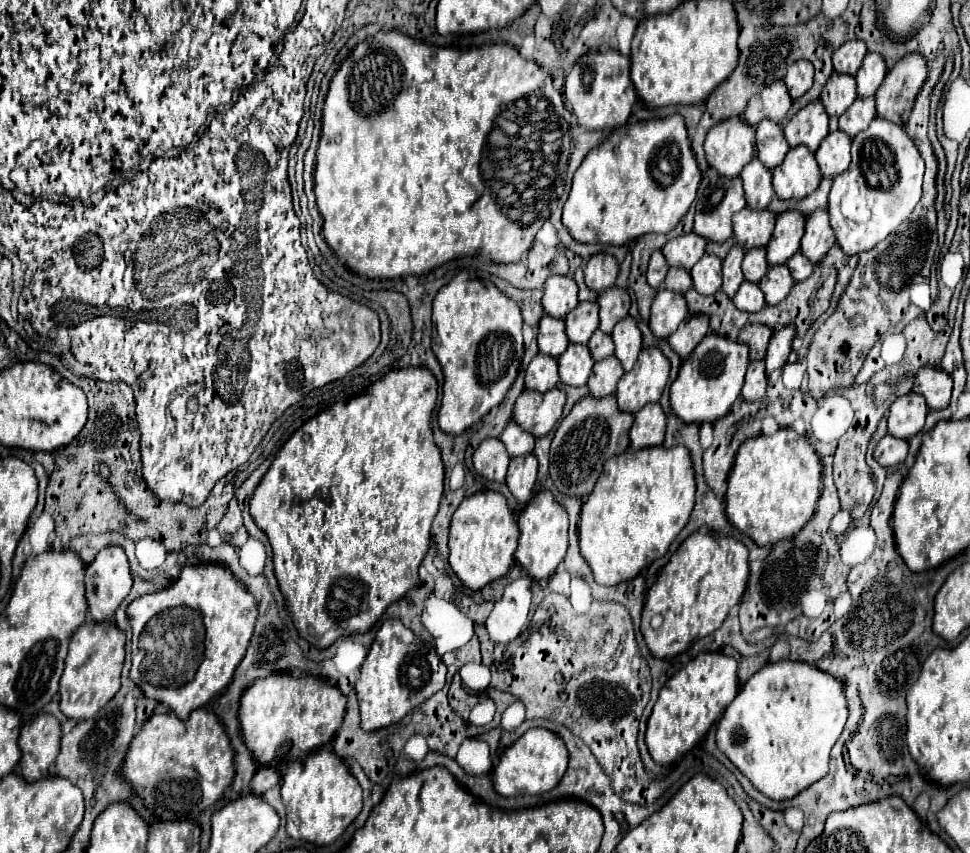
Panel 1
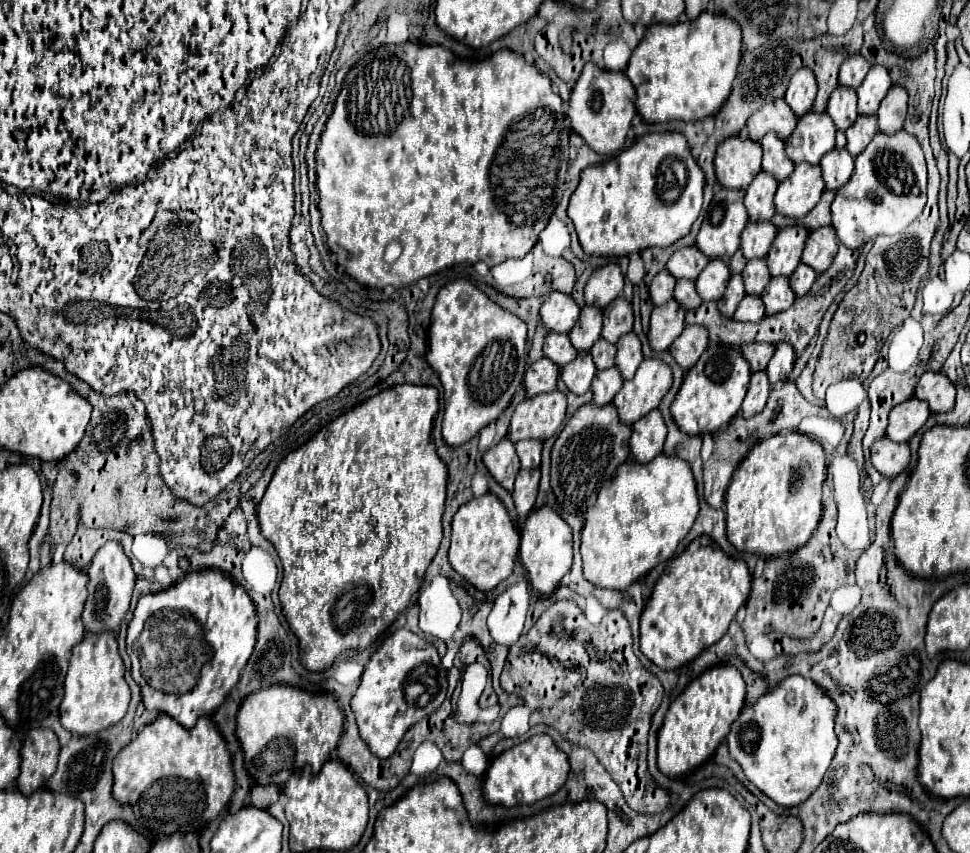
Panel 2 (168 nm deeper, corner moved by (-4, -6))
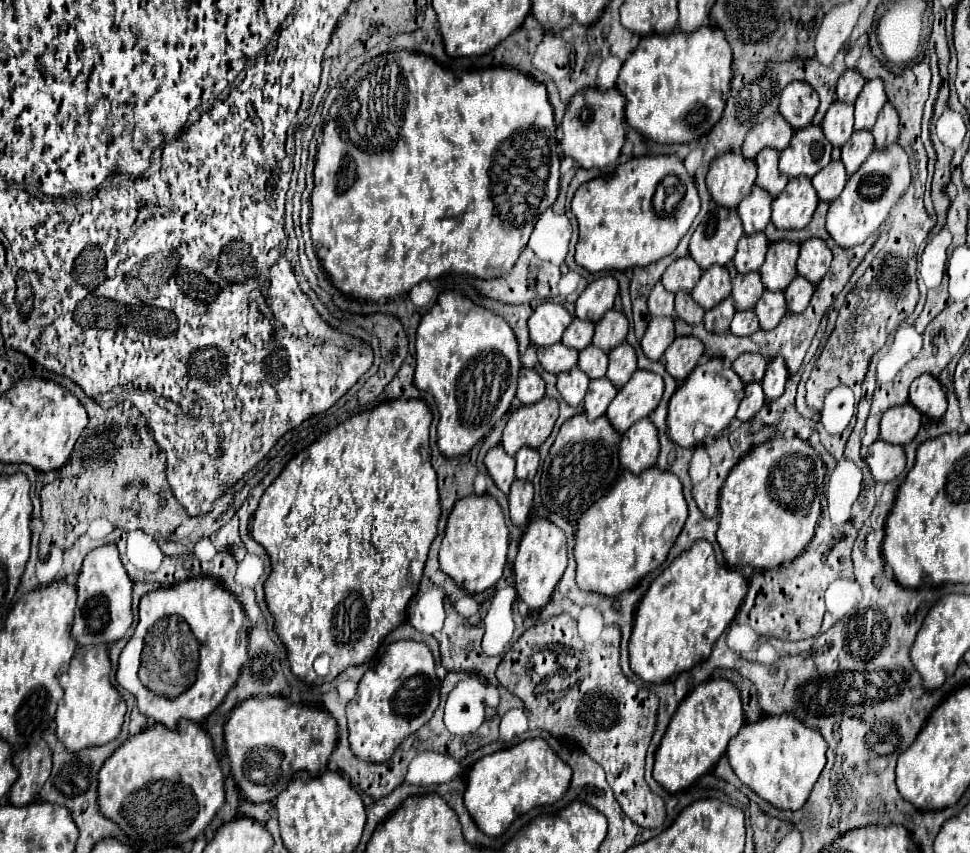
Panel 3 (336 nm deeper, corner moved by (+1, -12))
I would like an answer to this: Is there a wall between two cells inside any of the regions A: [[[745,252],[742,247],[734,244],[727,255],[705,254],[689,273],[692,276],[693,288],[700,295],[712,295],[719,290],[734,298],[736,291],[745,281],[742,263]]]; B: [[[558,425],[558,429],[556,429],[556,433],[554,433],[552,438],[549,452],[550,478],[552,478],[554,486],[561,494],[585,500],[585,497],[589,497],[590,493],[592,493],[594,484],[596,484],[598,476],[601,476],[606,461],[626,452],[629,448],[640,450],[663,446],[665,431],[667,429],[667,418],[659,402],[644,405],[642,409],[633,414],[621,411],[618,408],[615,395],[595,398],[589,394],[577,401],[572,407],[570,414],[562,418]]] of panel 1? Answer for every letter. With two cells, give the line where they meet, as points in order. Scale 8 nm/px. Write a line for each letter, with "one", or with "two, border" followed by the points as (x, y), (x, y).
A: two, border (722, 257), (722, 273), (721, 289)
B: two, border (634, 414), (633, 423), (628, 435), (631, 447)

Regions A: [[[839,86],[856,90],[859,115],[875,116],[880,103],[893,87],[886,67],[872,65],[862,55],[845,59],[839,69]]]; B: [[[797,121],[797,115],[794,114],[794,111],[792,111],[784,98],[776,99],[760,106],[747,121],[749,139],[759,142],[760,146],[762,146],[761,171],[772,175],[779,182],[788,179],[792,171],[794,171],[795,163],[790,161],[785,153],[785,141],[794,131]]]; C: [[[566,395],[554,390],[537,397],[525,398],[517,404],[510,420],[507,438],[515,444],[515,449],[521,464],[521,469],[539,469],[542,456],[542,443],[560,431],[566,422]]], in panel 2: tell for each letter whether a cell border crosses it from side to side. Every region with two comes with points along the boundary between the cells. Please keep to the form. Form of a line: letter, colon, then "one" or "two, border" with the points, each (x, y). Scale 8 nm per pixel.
A: two, border (872, 65), (857, 87), (857, 90)
B: two, border (759, 142), (769, 131), (772, 131), (784, 142)
C: two, border (542, 442), (538, 438), (526, 438), (519, 440), (515, 444)

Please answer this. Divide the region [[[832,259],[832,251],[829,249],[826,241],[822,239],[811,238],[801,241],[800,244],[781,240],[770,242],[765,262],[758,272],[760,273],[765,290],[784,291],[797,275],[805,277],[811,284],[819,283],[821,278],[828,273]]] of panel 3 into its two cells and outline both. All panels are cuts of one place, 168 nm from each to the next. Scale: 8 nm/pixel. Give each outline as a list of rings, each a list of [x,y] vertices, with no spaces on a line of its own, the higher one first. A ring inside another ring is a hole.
[[[818,238],[801,241],[796,261],[797,274],[815,285],[828,273],[832,259],[832,251],[826,241]]]
[[[781,240],[770,242],[766,259],[759,268],[761,281],[768,291],[784,291],[796,277],[800,244]]]

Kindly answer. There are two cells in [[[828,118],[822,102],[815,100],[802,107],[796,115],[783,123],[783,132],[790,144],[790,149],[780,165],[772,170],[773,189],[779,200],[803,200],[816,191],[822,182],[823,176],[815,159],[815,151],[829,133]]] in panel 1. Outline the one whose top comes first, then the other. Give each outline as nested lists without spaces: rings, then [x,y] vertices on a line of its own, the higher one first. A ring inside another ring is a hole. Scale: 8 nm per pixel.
[[[820,100],[802,107],[790,120],[783,123],[783,132],[791,147],[804,145],[811,152],[829,133],[828,113]]]
[[[804,145],[791,147],[780,165],[772,170],[773,189],[779,200],[803,200],[810,193],[816,191],[822,179],[822,172],[815,159],[815,152],[811,152]]]

